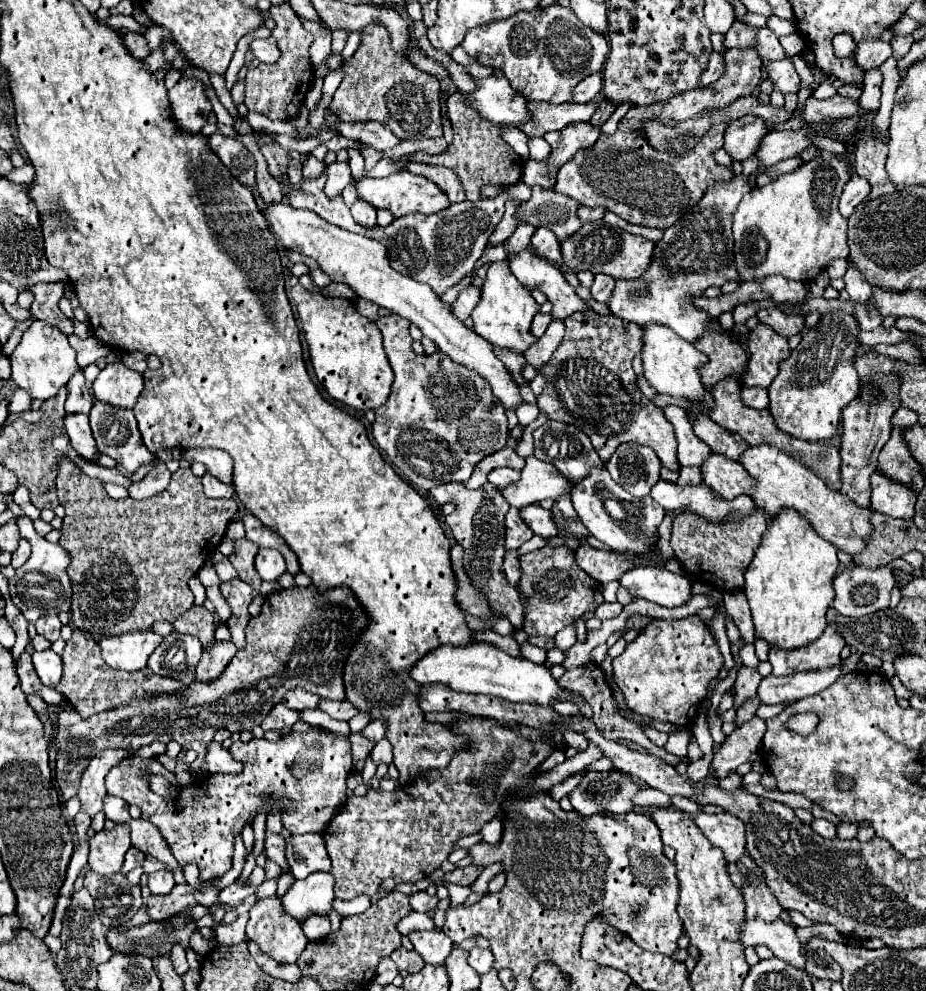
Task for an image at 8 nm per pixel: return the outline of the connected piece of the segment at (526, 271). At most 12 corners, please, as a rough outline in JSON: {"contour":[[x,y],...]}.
{"contour":[[531,249],[509,257],[511,273],[539,289],[561,321],[589,309],[563,273]]}

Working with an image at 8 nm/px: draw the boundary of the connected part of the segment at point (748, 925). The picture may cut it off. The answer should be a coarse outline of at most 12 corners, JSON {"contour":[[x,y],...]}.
{"contour":[[745,919],[743,947],[767,945],[775,957],[805,967],[795,927]]}

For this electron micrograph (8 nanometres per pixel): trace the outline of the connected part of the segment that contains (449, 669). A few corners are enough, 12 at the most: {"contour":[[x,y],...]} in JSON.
{"contour":[[489,643],[441,645],[411,667],[419,685],[513,703],[583,703],[545,665]]}

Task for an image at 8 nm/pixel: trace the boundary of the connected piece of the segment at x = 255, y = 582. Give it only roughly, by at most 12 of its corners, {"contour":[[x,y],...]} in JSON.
{"contour":[[235,541],[229,561],[239,579],[259,591],[261,577],[253,565],[259,545]]}

